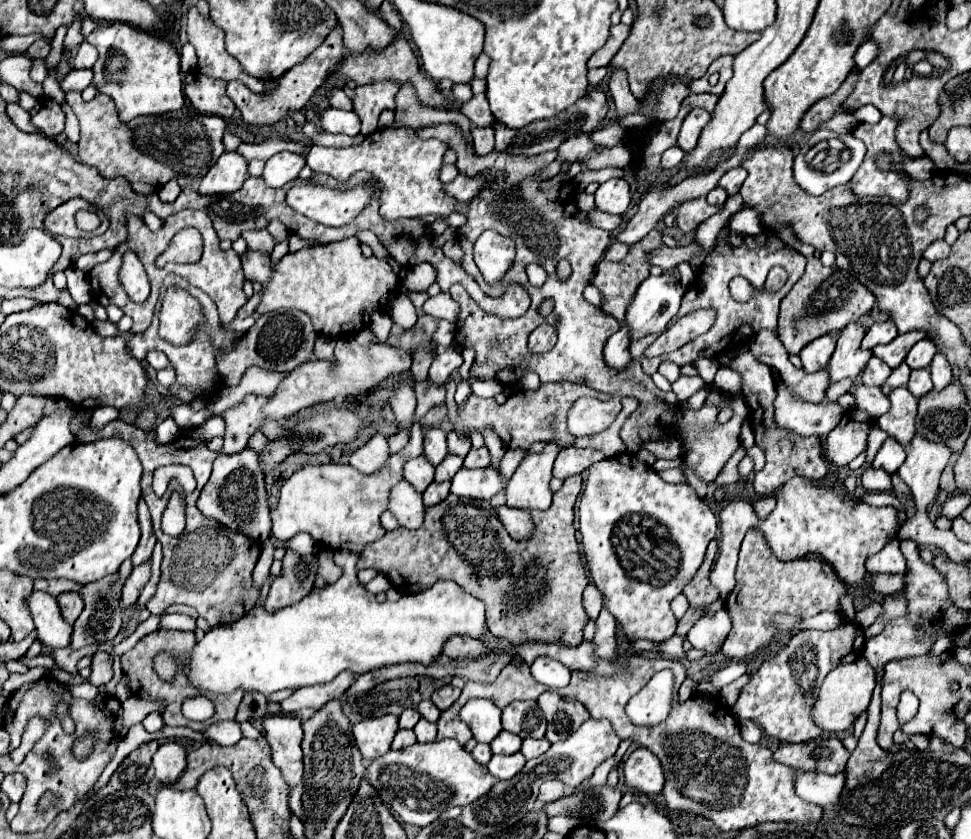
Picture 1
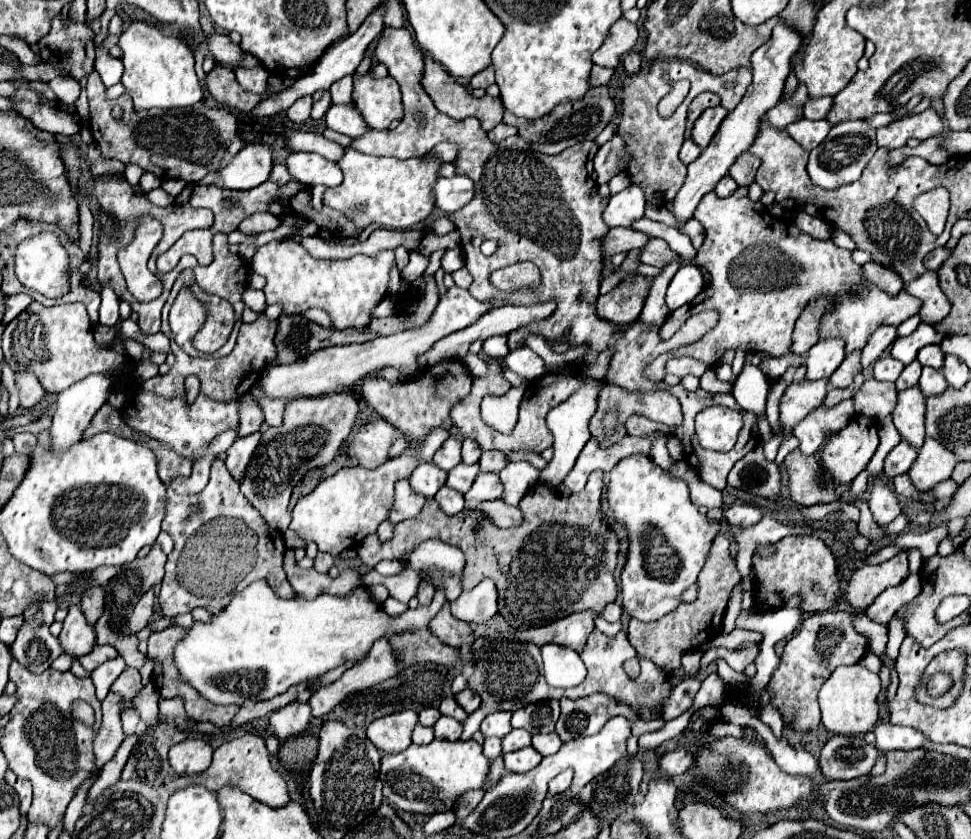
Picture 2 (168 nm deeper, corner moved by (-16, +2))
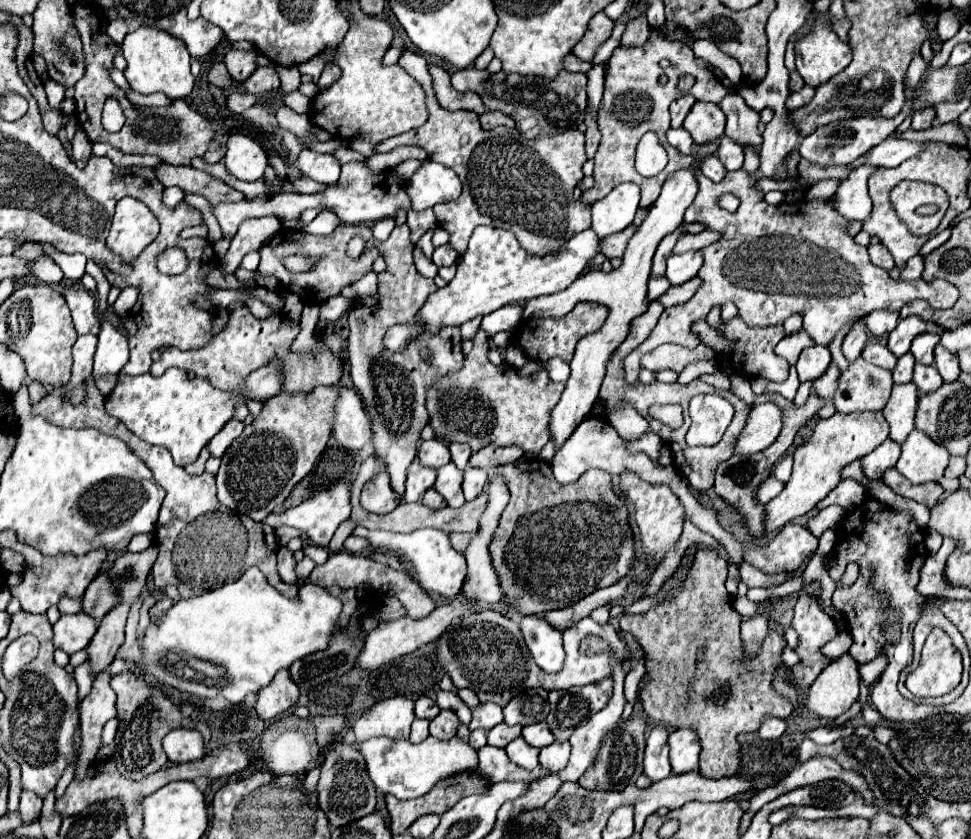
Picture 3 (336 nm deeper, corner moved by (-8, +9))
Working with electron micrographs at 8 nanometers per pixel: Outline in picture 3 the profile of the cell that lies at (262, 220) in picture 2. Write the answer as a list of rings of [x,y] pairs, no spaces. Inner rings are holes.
[[[162,163],[160,167],[156,167],[156,173],[158,173],[158,179],[160,179],[162,185],[176,185],[184,193],[202,195],[212,205],[218,205],[222,201],[232,203],[232,201],[244,199],[244,195],[240,191],[232,189],[230,185],[212,177],[206,171],[198,171],[198,169],[192,169],[192,167],[174,167],[174,165]]]

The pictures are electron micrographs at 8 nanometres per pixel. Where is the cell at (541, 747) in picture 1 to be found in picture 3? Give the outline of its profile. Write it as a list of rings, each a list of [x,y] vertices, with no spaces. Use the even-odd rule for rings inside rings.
[[[546,721],[524,727],[524,729],[522,729],[522,737],[524,737],[524,741],[526,741],[526,743],[530,743],[532,747],[538,747],[538,749],[542,749],[542,747],[550,745],[552,741],[556,741],[556,739],[554,739],[554,735],[550,733],[550,729],[548,729]]]

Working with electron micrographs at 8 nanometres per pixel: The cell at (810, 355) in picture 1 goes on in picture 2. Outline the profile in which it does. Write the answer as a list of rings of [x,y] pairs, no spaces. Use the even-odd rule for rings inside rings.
[[[840,338],[820,340],[818,344],[814,344],[808,350],[806,378],[810,378],[810,380],[830,378],[832,372],[842,364],[844,356],[846,356],[846,350],[844,350],[844,342],[840,342]]]

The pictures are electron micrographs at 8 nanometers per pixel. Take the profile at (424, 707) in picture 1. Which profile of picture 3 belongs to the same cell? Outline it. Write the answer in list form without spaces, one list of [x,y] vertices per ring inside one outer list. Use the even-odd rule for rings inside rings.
[[[438,691],[438,699],[436,699],[436,703],[438,703],[440,709],[452,709],[452,711],[458,715],[460,723],[464,723],[464,725],[470,723],[470,719],[472,719],[472,711],[470,711],[470,709],[466,707],[466,703],[458,697],[456,691]]]

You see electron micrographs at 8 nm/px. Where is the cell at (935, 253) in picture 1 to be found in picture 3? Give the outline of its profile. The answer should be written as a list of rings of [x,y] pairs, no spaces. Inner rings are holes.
[[[916,255],[916,257],[908,259],[908,263],[906,263],[906,267],[904,267],[904,269],[900,269],[900,279],[904,279],[904,281],[920,279],[922,271],[924,271],[924,257]]]

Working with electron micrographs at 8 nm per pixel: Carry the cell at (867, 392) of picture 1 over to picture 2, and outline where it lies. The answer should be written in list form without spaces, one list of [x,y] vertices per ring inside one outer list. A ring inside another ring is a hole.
[[[868,378],[864,386],[852,396],[856,404],[856,412],[862,412],[870,418],[886,418],[898,402],[898,390],[894,382],[878,382]]]

